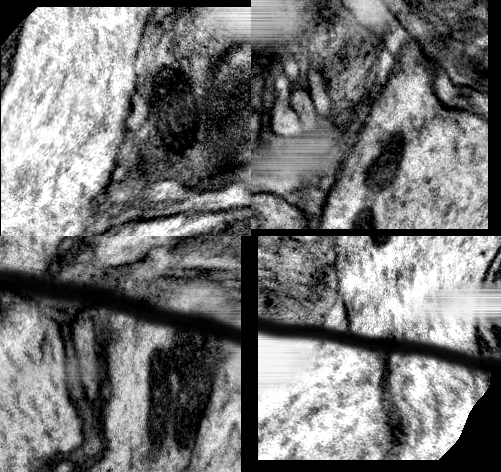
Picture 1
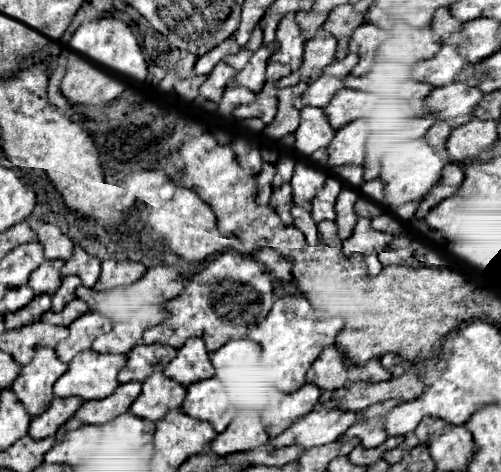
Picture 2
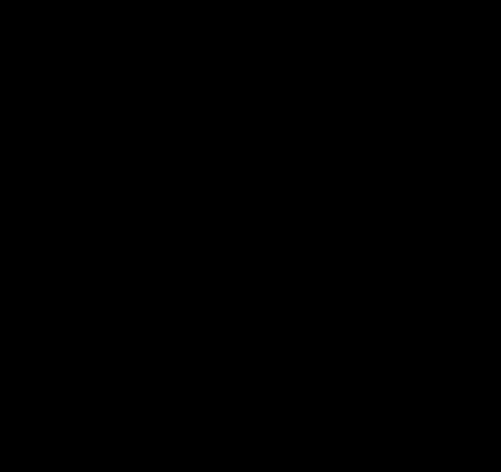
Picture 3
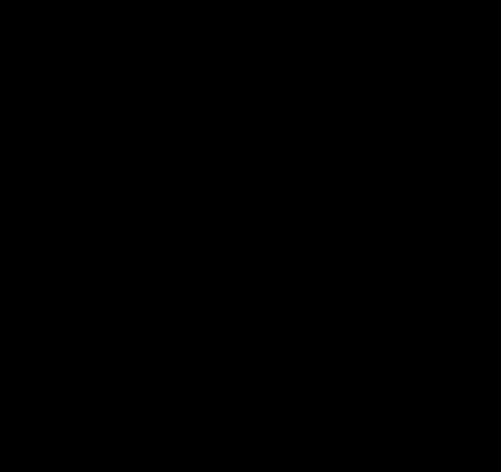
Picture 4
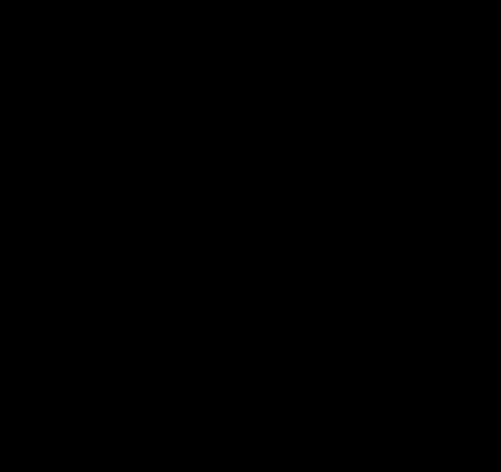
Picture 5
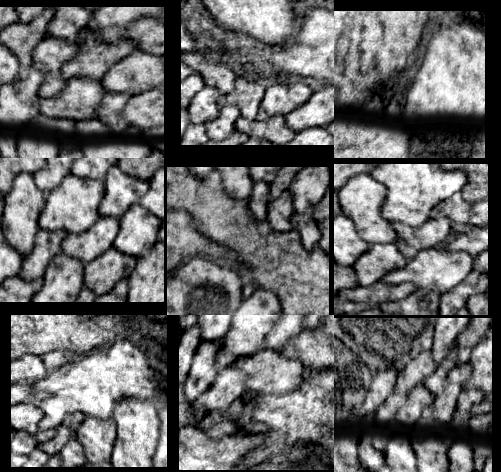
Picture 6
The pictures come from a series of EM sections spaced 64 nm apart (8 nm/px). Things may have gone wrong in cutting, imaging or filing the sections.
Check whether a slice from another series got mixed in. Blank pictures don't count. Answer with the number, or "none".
1

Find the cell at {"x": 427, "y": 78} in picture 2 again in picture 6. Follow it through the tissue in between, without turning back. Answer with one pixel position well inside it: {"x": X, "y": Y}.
{"x": 139, "y": 74}

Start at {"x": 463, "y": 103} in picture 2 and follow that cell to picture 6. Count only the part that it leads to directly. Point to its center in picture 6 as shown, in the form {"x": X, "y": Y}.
{"x": 150, "y": 108}

